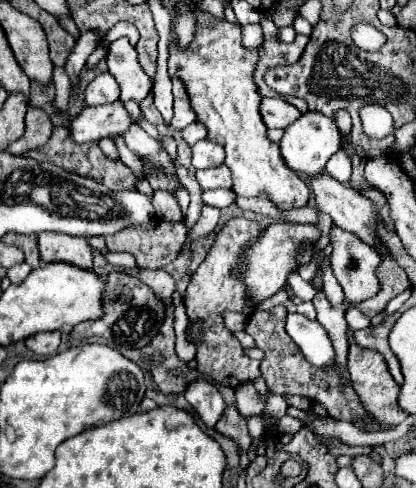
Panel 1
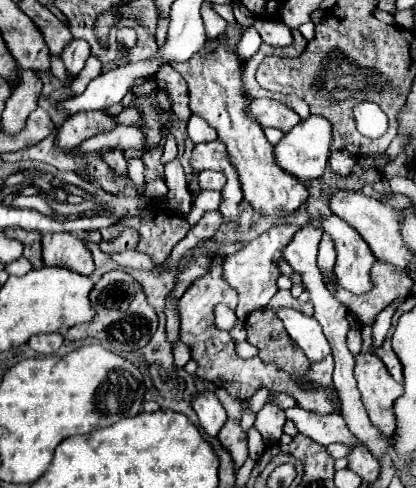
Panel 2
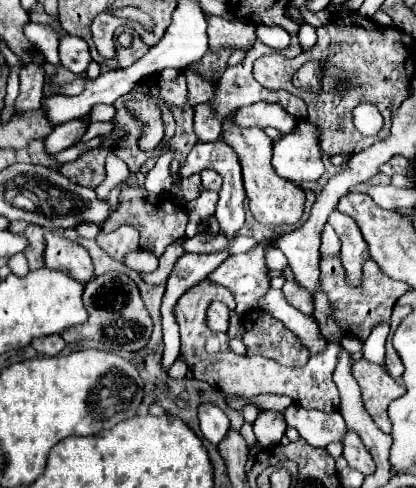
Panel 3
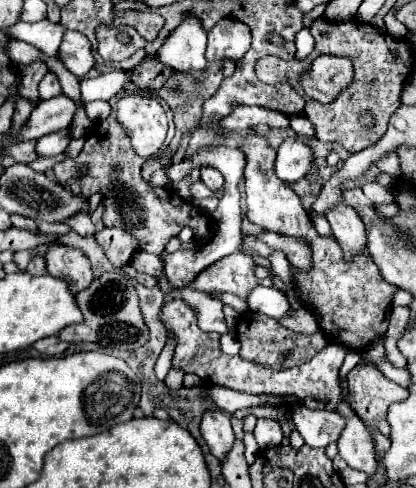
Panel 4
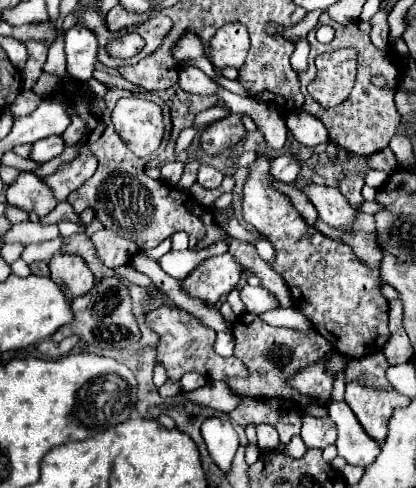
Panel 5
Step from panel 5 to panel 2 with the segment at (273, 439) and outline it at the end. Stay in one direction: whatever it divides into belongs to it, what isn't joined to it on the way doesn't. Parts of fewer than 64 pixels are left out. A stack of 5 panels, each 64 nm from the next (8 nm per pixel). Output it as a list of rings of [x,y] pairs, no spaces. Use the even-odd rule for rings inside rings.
[[[270,400],[270,402],[266,402],[264,408],[258,412],[254,424],[256,424],[256,428],[258,428],[258,432],[262,434],[262,438],[264,438],[266,444],[276,444],[276,442],[280,442],[284,422],[286,422],[284,410],[282,410],[274,400]]]

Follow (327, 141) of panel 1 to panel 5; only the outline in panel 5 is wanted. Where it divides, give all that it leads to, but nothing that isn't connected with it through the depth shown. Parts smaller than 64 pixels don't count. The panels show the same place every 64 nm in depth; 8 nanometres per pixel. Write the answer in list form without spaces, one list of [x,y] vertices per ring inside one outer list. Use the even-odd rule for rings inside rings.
[[[288,152],[288,154],[280,154],[278,158],[272,160],[272,166],[270,166],[270,172],[276,180],[280,182],[286,182],[286,184],[292,184],[296,180],[296,176],[300,174],[300,160],[296,158],[296,154]]]

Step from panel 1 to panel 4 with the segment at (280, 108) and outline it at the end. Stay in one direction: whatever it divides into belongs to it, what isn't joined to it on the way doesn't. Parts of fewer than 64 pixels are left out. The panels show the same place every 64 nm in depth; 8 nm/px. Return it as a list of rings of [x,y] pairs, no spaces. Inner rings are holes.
[[[238,106],[232,114],[228,114],[220,128],[226,132],[246,130],[256,124],[268,124],[270,128],[290,128],[290,118],[278,110],[270,110],[264,106]]]

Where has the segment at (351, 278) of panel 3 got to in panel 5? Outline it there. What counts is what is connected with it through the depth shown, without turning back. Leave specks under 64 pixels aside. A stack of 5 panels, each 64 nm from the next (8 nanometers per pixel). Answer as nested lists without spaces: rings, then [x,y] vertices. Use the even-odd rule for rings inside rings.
[[[312,184],[304,188],[304,194],[316,206],[322,222],[340,232],[352,232],[352,226],[356,222],[356,210],[348,204],[348,200],[344,200],[338,188]]]

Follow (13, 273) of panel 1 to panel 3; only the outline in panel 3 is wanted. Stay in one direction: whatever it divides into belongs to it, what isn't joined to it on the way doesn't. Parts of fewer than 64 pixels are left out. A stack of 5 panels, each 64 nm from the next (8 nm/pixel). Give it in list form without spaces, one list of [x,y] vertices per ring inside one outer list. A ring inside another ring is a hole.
[[[20,252],[20,254],[14,254],[10,260],[8,260],[8,268],[10,268],[10,272],[12,274],[16,274],[16,276],[26,276],[28,274],[28,260],[26,260],[26,256]]]

